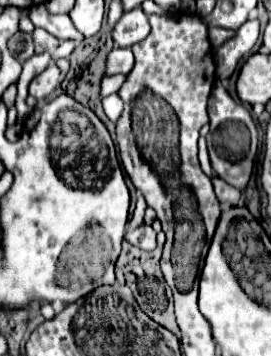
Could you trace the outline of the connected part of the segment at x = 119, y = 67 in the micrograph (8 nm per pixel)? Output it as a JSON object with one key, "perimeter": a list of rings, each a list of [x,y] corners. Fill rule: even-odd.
{"perimeter":[[[112,49],[108,53],[108,61],[106,61],[106,75],[114,75],[114,73],[130,73],[134,65],[134,55],[130,49]]]}

